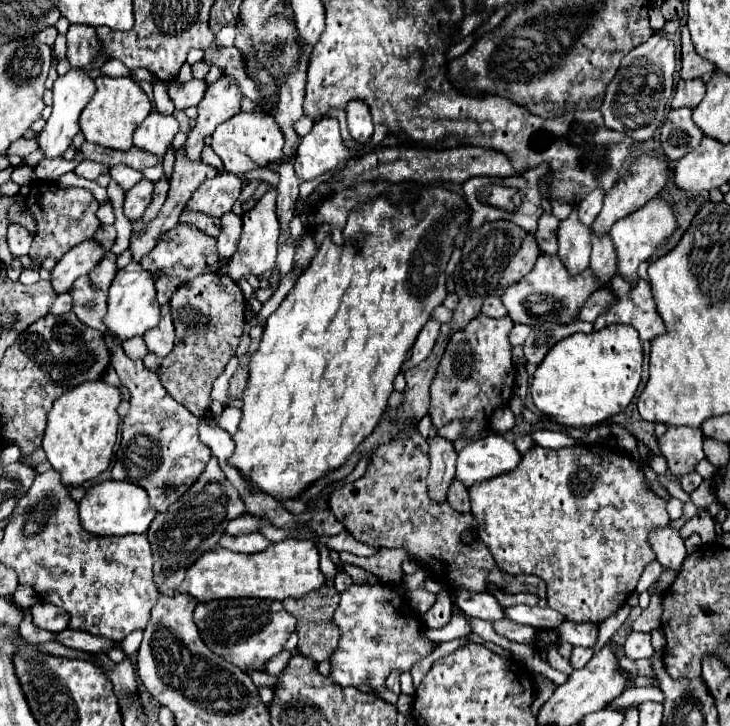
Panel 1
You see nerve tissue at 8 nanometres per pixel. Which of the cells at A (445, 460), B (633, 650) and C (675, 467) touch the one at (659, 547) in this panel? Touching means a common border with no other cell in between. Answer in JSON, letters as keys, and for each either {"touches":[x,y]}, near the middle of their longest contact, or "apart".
{"A":"apart","B":"apart","C":"apart"}

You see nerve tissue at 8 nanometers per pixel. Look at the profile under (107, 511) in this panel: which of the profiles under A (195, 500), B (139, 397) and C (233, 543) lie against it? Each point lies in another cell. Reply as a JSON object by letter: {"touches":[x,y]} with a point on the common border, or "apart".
{"A":{"touches":[150,522]},"B":{"touches":[141,488]},"C":"apart"}

